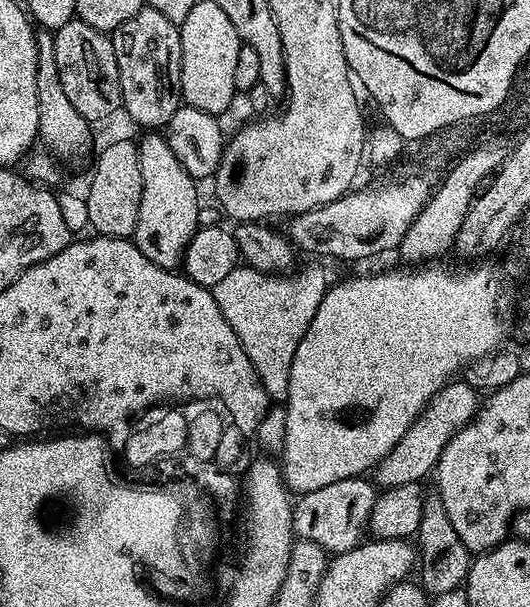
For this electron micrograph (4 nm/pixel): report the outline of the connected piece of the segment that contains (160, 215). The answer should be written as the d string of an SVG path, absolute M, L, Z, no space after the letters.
M147 133L143 140L138 140L139 160L141 161L141 177L143 178L143 188L141 189L141 209L137 209L137 225L133 242L153 265L175 269L182 264L183 254L187 252L187 246L195 232L201 226L199 220L199 191L197 180L173 157L173 149L169 149L166 138L159 133Z

